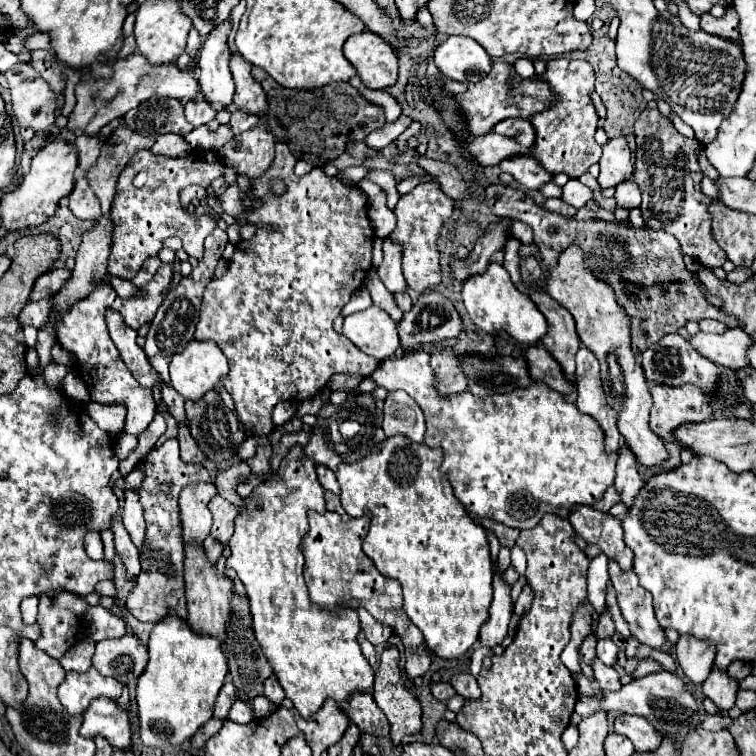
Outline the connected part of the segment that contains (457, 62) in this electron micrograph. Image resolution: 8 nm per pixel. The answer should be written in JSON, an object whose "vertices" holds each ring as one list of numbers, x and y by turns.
{"vertices":[[448,36,434,52,438,70,458,82,480,82,492,70,492,58,478,42,466,36]]}

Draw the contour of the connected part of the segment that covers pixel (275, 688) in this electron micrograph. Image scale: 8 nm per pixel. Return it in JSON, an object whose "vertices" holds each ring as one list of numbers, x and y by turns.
{"vertices":[[272,676,272,678,268,678,268,682,264,682,264,696,268,696,274,704,282,704,282,700,284,700,284,690,282,690,282,686,280,686,280,682]]}

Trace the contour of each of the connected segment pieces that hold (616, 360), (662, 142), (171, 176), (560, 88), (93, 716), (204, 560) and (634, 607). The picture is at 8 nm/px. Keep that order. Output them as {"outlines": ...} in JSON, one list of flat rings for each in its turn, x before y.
{"outlines":[[[570,246,560,256,558,266,548,270,546,292,574,316,580,342,590,352,596,354,600,362,600,378,602,378,606,402,618,414,616,426,620,430,620,436,636,456,636,462,644,468,662,464,668,458,668,452,664,448,664,440,652,434,648,426,652,396,648,392,644,370,630,348,628,316,624,314,624,310,620,310,616,296,612,294,612,288,606,282,594,278,594,274,590,274,590,270,584,268,584,256,580,254,580,248]],[[644,110,634,124,636,134,636,166,634,166,634,182,642,190,642,216,648,226,654,230,664,230,682,246,686,256,696,258,702,266,714,270,722,268,726,262,724,250,712,236,712,218,708,214,708,206,712,198,708,198,700,190,702,172,698,166,700,142,696,138,684,138,676,132,666,116,658,110]],[[150,150,136,152,130,164,120,174,116,198,110,210,110,216,114,220,114,236,108,260,108,274,114,278,132,280,148,258,158,256,158,252,162,250,162,242,168,236,178,236,188,256,200,260,204,252,204,238,212,234,212,230,216,228,216,220,208,214,196,216,188,212,180,204,178,194,184,186,190,184,208,188,214,178,222,176,222,172,224,164,220,162,220,156,212,150,194,150,184,158,156,156]],[[556,58,550,60,542,78,552,86,558,100,552,108,534,114,530,118,536,130,536,144,532,146,534,158,550,172,550,174,568,174,570,178,580,178,592,164,600,160,602,148,594,140,596,132,596,108,590,100,590,92,594,90,594,70,586,60,566,60]],[[96,698,84,712,80,734,94,738,102,734,116,750,128,750,132,744,132,728,128,708,120,708,116,700]],[[192,542,186,546,184,558,184,582,186,582,186,600,188,600,188,624,194,632,214,636,224,642,224,624,230,618,230,598,234,594,234,584,230,578,218,572,216,564,212,564,204,552,204,546]],[[608,560,608,574,616,588,616,598,624,620,630,626,630,634,652,648,662,648,666,634,656,622,652,610,652,596,638,584,634,570,620,570,620,566]]]}

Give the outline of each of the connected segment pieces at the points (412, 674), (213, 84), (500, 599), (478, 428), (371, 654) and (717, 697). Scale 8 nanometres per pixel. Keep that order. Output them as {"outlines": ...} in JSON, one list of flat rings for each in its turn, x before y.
{"outlines":[[[366,510,360,518,350,518,342,522,336,512,308,514,310,530,304,538,304,580,310,592,310,600,318,606,334,608,366,608,378,622,390,626,404,642,406,648,406,674,410,680,420,678,430,668,428,646,402,608,402,588,396,580,384,578,374,566,372,560,362,552,362,540,370,528,370,512]],[[226,20,218,30,212,30,200,50,200,92,206,102,216,110,230,108,234,104,234,82,228,70,228,34,230,20]],[[494,564,492,588,494,588,494,598,488,608,488,620,480,628,480,644,488,648,494,648,506,638,508,622,510,622,512,608,514,608,512,598,510,598,510,586,504,582,502,572,498,570,496,564]],[[420,350,400,360,384,360,378,370,372,372,372,380,392,390,404,390,426,416,424,444,430,448,442,448,444,460,440,470,448,476,456,498,480,518,498,520,510,528,532,528,540,518,550,512,560,518,568,518,574,504,594,504,614,484,614,466,618,454,608,454,604,448,604,430,600,424,582,414,574,402,568,402,560,392,550,390,542,382,532,382,528,388,518,388,508,394,478,398,470,392,456,394,452,398,440,398,432,382,432,368,428,364,430,354]],[[360,632,358,634,358,644,360,644,360,648,362,648,362,654,364,654,364,658,368,660,368,664,372,666,372,668,376,668,376,662,378,662,378,658,376,658,376,652,374,652,374,646,364,638,364,634]],[[714,668,710,672,710,676,704,680,702,684,704,688,704,694,716,702,722,710,728,710,734,706,736,702,736,692,738,692,738,680,730,678,726,674,726,670,720,670,720,668]]]}

